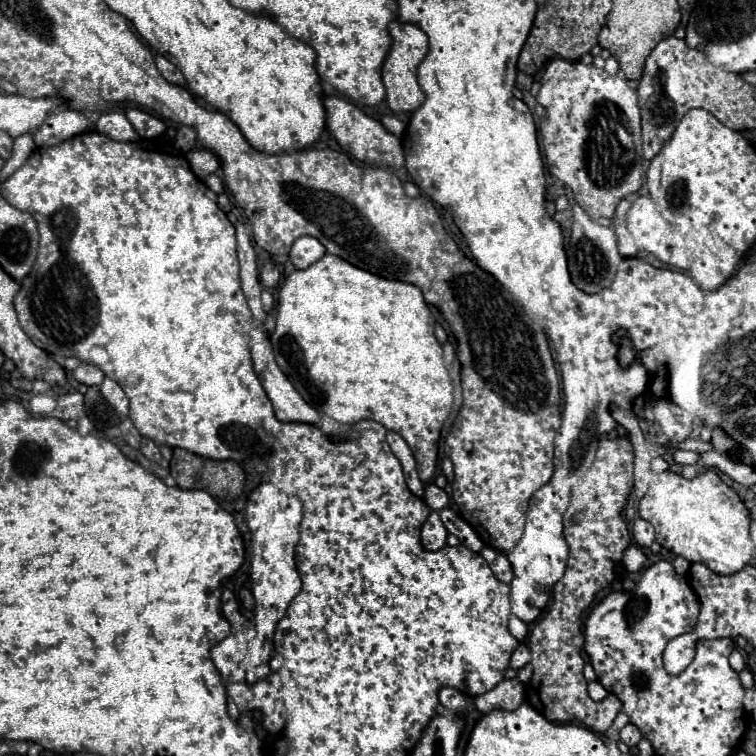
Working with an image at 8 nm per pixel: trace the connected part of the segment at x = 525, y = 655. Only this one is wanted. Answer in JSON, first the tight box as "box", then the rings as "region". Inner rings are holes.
{"box":[509,645,531,671],"region":[[[519,645],[513,655],[511,655],[511,661],[509,661],[509,667],[519,671],[523,665],[527,665],[531,661],[531,655],[529,655],[529,649],[525,645]]]}

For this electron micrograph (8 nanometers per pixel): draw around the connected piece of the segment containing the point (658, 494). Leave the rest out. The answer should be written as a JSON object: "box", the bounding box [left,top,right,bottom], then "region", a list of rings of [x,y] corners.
{"box":[639,469,755,575],"region":[[[705,469],[687,481],[673,471],[653,475],[651,487],[639,501],[639,513],[657,533],[657,543],[687,561],[705,563],[719,575],[733,575],[751,563],[755,547],[749,535],[751,513],[713,469]]]}

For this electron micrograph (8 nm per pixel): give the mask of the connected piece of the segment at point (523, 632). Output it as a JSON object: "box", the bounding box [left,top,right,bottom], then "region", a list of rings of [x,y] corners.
{"box":[509,615,529,641],"region":[[[513,615],[509,617],[509,633],[511,633],[517,641],[523,641],[523,639],[527,637],[527,629],[529,629],[529,627],[527,627],[523,621],[519,621],[519,619],[513,617]]]}

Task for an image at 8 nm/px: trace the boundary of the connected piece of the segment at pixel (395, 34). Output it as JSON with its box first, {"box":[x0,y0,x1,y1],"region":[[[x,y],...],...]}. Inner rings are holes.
{"box":[381,21,427,113],"region":[[[401,21],[389,23],[391,49],[381,67],[381,81],[385,87],[385,103],[393,113],[413,113],[425,101],[425,93],[417,85],[417,65],[427,53],[427,37],[415,25],[405,25]]]}

